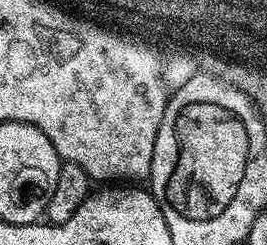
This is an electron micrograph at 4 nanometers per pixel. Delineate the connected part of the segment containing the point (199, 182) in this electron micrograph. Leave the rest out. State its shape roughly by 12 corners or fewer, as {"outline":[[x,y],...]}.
{"outline":[[224,107],[178,113],[165,204],[216,219],[248,177],[248,135]]}

